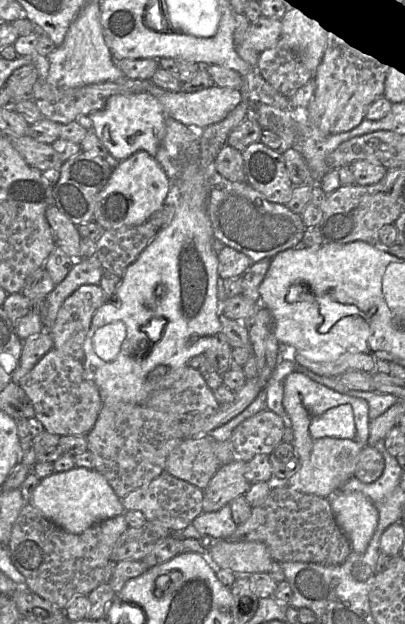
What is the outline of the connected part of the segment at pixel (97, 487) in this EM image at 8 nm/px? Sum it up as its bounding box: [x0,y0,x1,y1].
[30,466,125,534]

